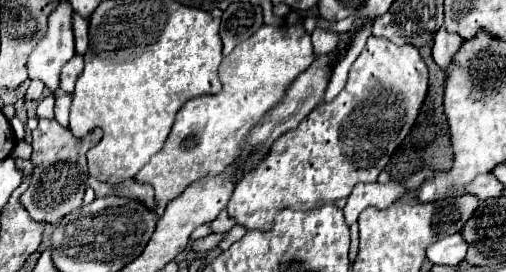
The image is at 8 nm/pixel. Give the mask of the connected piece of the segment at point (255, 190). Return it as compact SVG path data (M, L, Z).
M370 36L368 42L366 42L366 48L362 50L362 54L356 58L356 62L352 64L352 68L350 68L350 72L348 72L348 82L346 82L344 90L342 90L332 102L320 102L320 104L298 124L298 128L294 128L294 130L282 134L282 136L272 144L270 152L262 158L262 162L260 162L256 168L252 168L252 170L238 182L238 186L236 186L236 190L234 190L234 196L232 196L232 200L228 202L228 208L226 208L226 210L228 210L228 216L230 216L236 224L244 226L246 230L268 230L268 228L272 226L272 220L274 220L276 210L282 210L282 208L286 208L286 206L292 208L292 210L312 210L312 206L318 208L318 206L322 206L322 204L328 204L328 202L334 202L334 200L340 200L340 198L348 198L350 192L352 192L352 188L354 188L358 182L376 182L378 174L384 170L384 166L386 166L388 160L390 160L390 154L398 148L398 144L406 138L408 130L410 130L412 124L416 122L416 116L418 116L418 112L420 112L420 106L422 106L422 102L424 102L424 98L426 98L426 90L428 90L428 70L426 70L426 64L424 64L424 60L422 60L422 56L420 56L420 52L418 52L416 46L410 46L410 44L406 44L406 46L396 46L394 42L388 42L386 38Z

